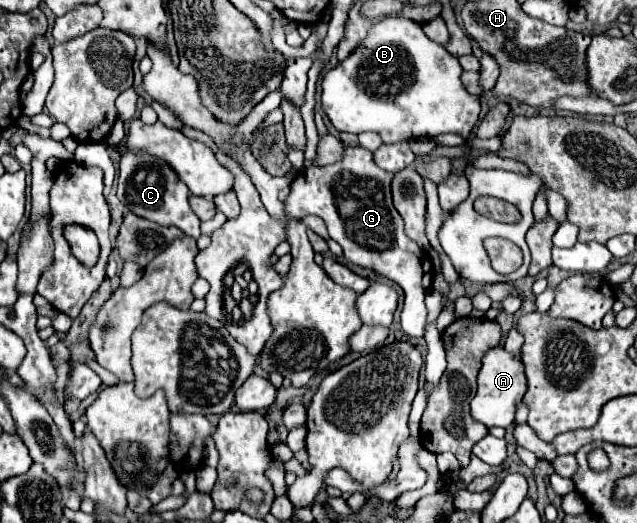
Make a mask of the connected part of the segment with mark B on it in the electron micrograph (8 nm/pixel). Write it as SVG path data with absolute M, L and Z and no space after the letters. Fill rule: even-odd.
M388 16L382 22L376 22L370 30L368 36L352 50L352 56L348 56L346 60L338 62L334 68L324 72L324 80L322 80L322 110L326 112L326 116L330 118L330 122L334 124L334 128L338 132L352 132L352 134L362 134L362 132L378 132L384 140L384 144L392 144L392 142L400 142L400 140L412 140L412 138L436 138L438 134L446 134L446 132L454 132L460 134L462 138L468 138L474 124L478 122L478 114L480 114L480 98L468 94L468 90L462 86L460 82L460 74L462 74L462 66L458 64L458 58L452 56L450 52L446 52L444 46L432 42L424 32L422 26L416 24L414 20L408 20L404 16Z

